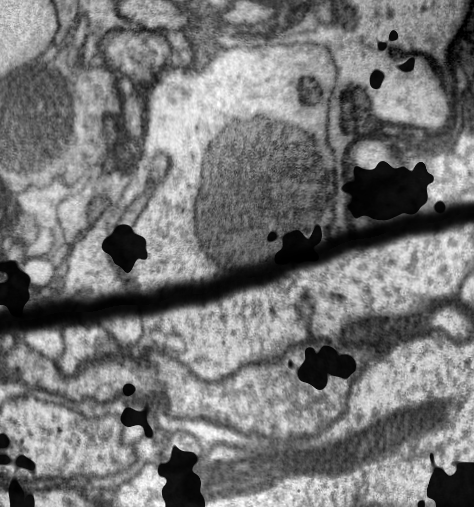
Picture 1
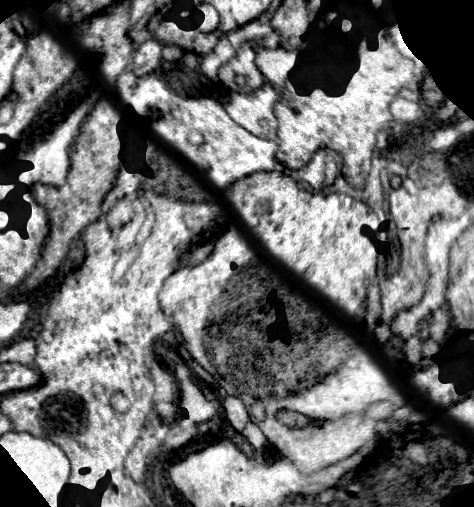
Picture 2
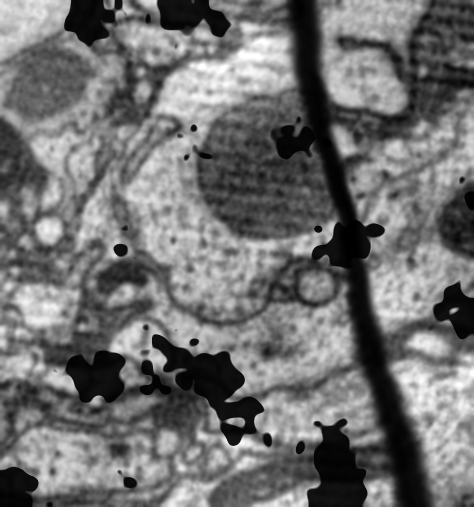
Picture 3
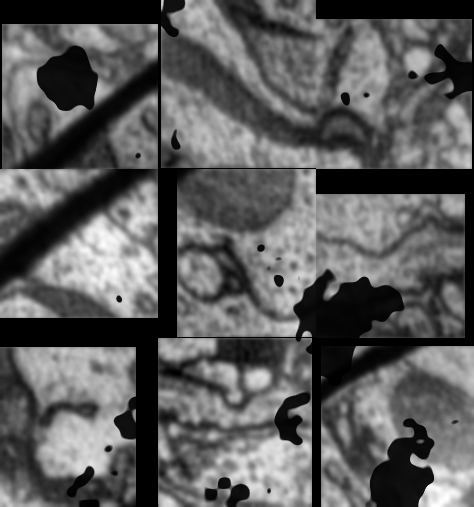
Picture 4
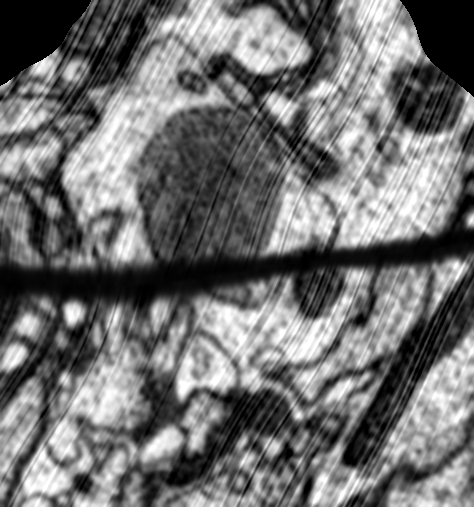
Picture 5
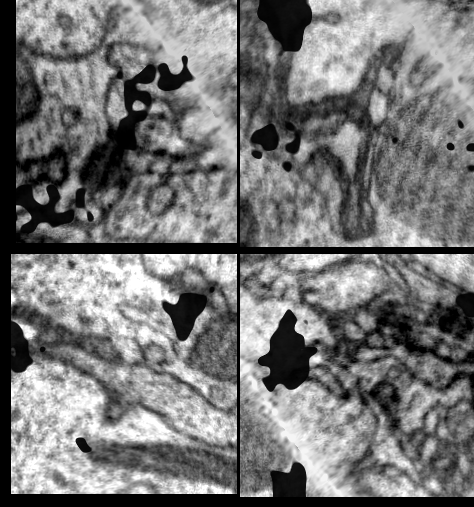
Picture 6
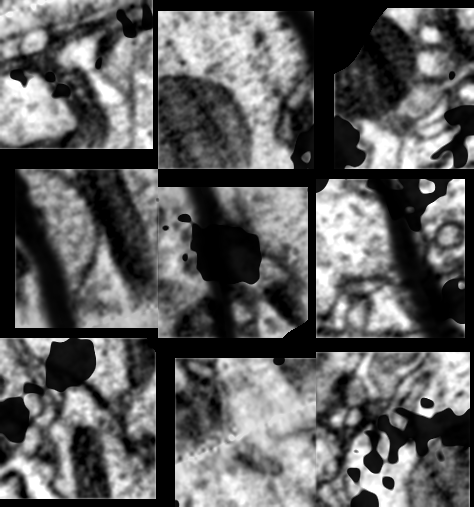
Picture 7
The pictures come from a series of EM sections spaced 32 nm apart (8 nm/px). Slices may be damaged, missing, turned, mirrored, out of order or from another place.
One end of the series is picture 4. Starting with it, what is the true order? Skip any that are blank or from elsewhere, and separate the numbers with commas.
4, 1, 3, 5, 7, 6, 2

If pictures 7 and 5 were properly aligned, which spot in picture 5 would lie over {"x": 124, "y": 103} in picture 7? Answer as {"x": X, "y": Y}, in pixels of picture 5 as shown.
{"x": 342, "y": 87}

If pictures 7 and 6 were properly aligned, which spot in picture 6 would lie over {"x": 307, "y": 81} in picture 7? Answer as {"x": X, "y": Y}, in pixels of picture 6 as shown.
{"x": 229, "y": 315}

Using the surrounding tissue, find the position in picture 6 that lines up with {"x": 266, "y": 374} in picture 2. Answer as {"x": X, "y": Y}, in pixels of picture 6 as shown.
{"x": 417, "y": 124}

